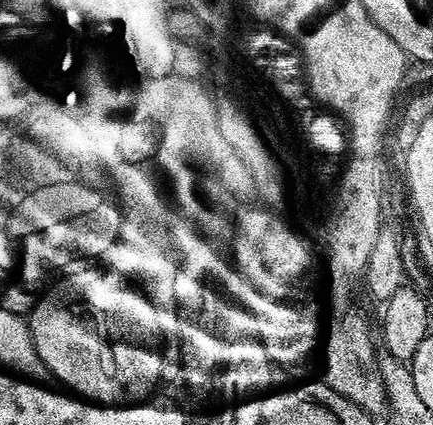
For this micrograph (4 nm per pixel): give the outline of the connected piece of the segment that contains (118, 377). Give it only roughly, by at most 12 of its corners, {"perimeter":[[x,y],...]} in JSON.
{"perimeter":[[88,266],[35,302],[36,353],[91,403],[149,400],[159,310]]}

